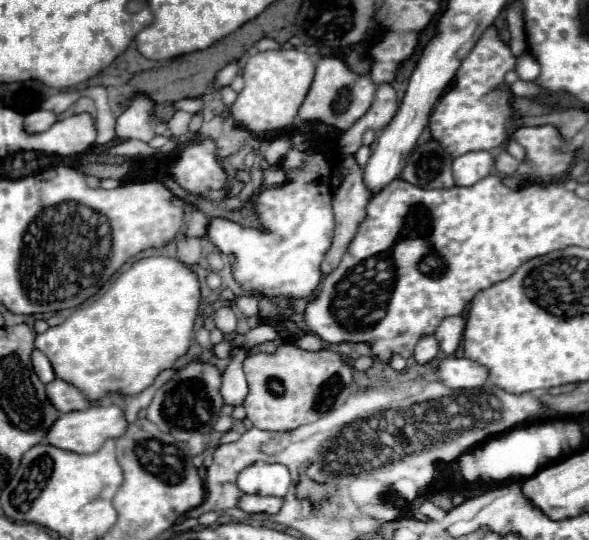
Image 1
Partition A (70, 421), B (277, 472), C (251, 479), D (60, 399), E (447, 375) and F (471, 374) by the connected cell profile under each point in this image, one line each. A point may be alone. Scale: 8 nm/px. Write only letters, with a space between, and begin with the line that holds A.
A
B C
D
E F

